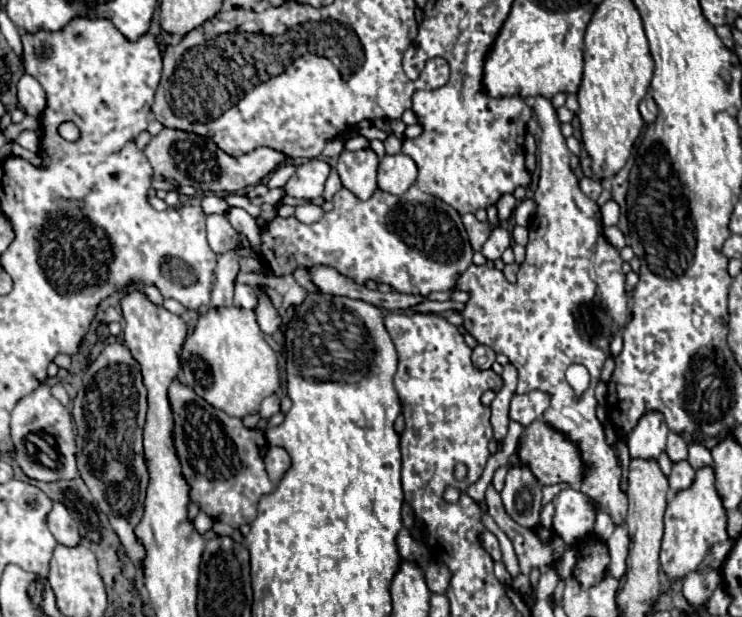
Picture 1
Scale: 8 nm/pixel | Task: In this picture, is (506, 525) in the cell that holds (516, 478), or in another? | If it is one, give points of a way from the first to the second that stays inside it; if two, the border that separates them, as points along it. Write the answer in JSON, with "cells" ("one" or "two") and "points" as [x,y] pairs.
{"cells":"two","points":[[500,493],[508,516],[511,516],[513,521],[516,521],[524,528],[535,530]]}

